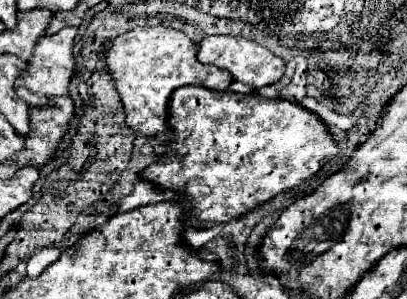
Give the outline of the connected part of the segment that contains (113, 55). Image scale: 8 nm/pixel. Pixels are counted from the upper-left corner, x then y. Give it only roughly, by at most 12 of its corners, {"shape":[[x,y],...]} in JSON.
{"shape":[[166,26],[132,28],[106,58],[126,124],[168,134],[176,86],[230,86]]}

